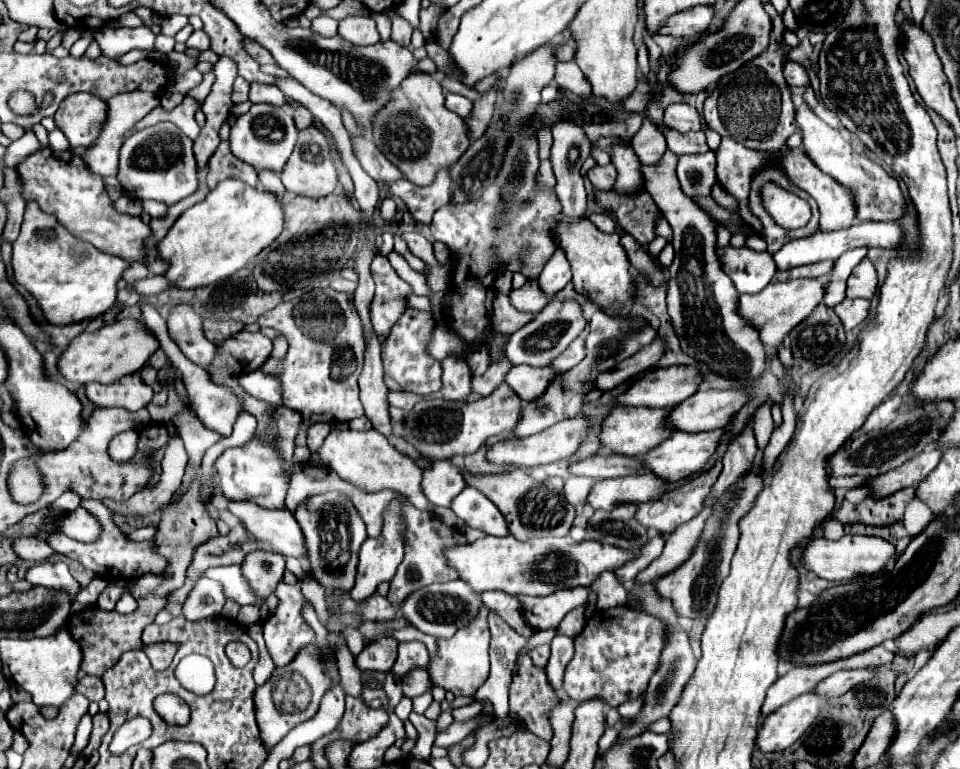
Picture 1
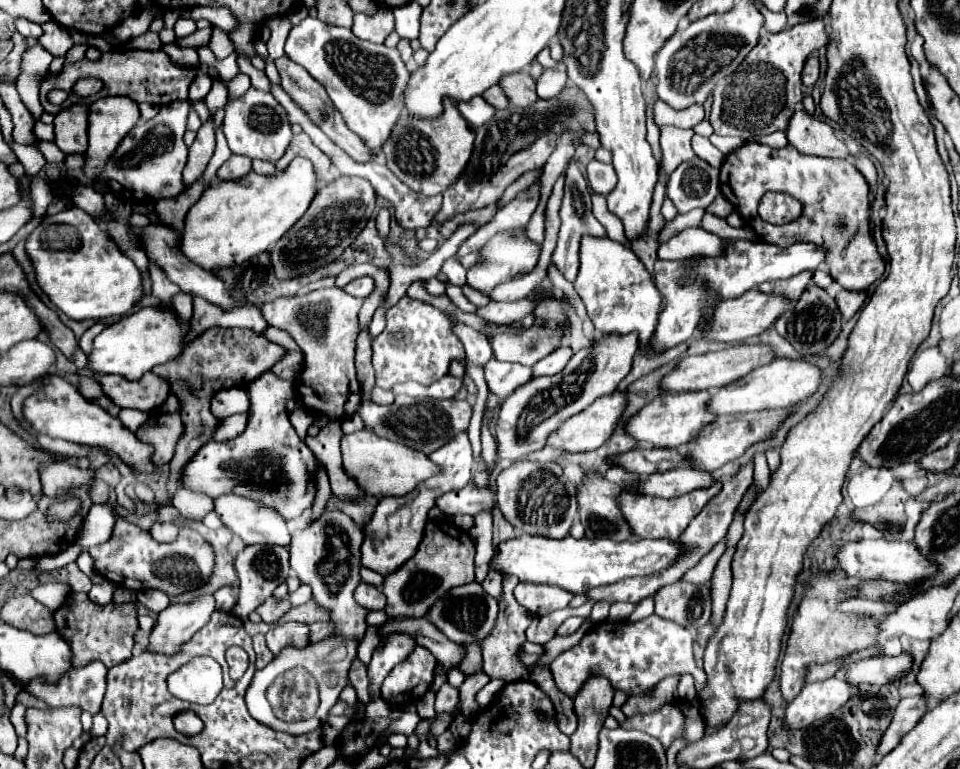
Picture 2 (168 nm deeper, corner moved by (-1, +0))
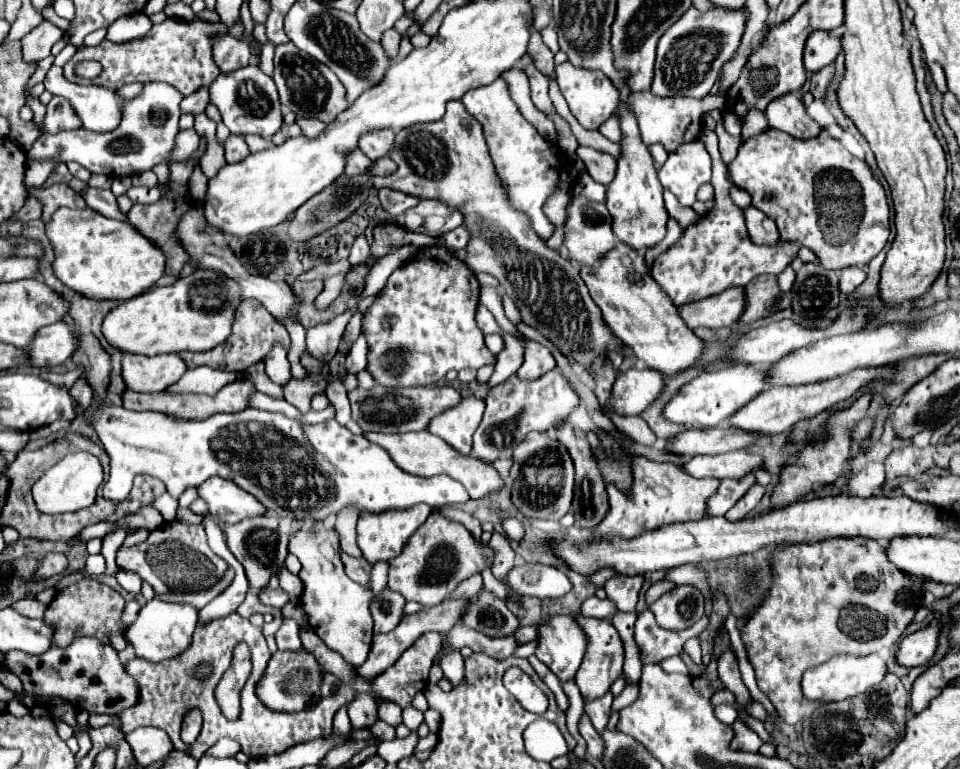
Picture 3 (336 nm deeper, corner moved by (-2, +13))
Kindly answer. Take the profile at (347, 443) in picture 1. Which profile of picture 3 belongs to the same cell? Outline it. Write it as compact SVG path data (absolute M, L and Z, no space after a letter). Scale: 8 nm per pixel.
M419 431L419 433L405 433L405 435L383 435L383 433L367 433L367 439L381 445L391 459L395 461L395 465L399 465L403 471L411 473L411 475L419 475L419 477L433 477L433 475L449 475L455 481L459 481L471 499L481 499L493 491L503 489L503 479L499 475L499 471L481 459L475 457L463 457L459 451L455 451L451 445L447 445L443 439L427 433L427 431Z

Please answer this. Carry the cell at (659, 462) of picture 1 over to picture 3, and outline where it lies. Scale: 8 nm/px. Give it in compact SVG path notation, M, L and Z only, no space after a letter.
M873 367L873 369L855 369L849 375L841 375L835 379L811 383L811 385L793 385L793 387L771 387L767 393L759 393L759 397L751 399L739 413L731 417L733 427L739 427L749 433L765 433L765 435L781 435L789 427L793 427L797 421L811 419L819 415L825 409L831 409L837 403L847 401L851 395L855 395L861 387L869 385L875 379L893 379L895 367Z

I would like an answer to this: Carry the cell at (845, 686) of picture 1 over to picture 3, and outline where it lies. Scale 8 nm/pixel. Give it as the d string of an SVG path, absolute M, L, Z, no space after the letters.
M931 623L925 629L919 629L917 633L907 635L901 641L901 647L897 651L897 661L905 667L927 665L935 655L941 629L943 629L941 623Z

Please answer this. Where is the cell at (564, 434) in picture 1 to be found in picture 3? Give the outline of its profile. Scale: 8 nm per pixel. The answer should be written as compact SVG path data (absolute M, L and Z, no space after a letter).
M629 369L613 385L611 411L641 415L665 391L665 377L657 369Z

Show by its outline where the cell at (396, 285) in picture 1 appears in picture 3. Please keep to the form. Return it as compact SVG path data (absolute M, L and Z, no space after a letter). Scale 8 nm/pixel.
M359 335L359 339L355 341L355 345L351 347L349 355L347 355L347 373L359 373L365 369L365 355L367 355L367 341L363 341L363 335Z

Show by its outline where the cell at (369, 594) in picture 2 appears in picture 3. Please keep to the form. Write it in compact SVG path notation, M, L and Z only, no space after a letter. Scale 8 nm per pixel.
M341 553L341 561L345 565L345 573L357 581L359 585L367 585L369 583L369 573L371 573L371 565L367 565L367 561L363 561L361 557L349 557L347 553Z

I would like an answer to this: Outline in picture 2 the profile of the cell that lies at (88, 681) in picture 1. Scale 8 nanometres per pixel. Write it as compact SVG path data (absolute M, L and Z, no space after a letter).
M90 662L84 668L72 668L64 674L58 686L46 686L46 682L30 682L26 692L44 700L48 706L80 706L90 714L96 714L102 706L106 690L106 666L102 662Z

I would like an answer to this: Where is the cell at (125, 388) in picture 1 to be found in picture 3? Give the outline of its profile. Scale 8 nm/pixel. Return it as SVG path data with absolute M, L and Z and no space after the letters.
M177 353L165 355L131 355L123 357L123 379L133 391L163 391L177 383L187 371L185 361Z

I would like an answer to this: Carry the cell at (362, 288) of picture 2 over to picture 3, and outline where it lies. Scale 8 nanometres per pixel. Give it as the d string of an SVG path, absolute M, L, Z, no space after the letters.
M359 235L355 241L353 241L353 247L351 247L351 255L349 255L349 263L351 265L359 265L359 261L367 261L367 239L365 235Z

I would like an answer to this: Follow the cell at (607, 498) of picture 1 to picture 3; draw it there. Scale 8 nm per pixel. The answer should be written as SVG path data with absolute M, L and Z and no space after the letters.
M733 451L725 455L699 455L683 465L693 477L715 477L715 479L739 479L755 469L763 467L763 457L749 451Z

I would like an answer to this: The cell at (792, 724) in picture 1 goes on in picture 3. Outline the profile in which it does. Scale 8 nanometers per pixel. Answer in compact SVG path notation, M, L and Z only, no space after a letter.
M835 655L829 661L809 669L803 675L803 695L807 699L821 699L821 701L843 701L847 697L855 697L869 687L879 685L887 675L887 663L879 655Z

